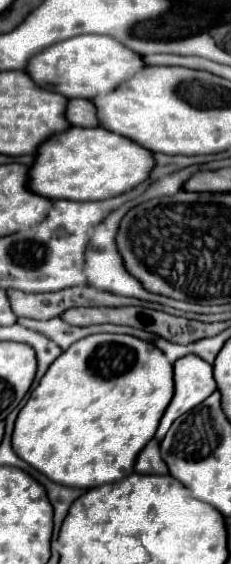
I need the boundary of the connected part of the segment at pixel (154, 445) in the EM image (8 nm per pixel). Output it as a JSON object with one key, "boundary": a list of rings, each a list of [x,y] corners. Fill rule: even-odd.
{"boundary":[[[152,439],[142,449],[142,453],[138,455],[138,461],[136,461],[136,473],[154,473],[154,475],[168,473],[168,467],[160,457],[160,441]]]}

